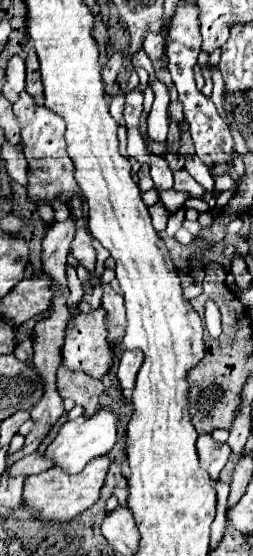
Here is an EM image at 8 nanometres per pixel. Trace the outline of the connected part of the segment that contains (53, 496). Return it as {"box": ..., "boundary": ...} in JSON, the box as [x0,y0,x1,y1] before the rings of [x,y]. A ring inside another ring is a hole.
{"box":[22,457,108,523],"boundary":[[[96,457],[92,459],[80,473],[68,475],[60,467],[52,467],[40,475],[30,475],[24,481],[24,495],[22,495],[22,507],[32,513],[34,519],[46,523],[68,523],[76,515],[80,515],[84,509],[94,505],[98,501],[100,487],[104,485],[104,477],[108,471],[108,457]]]}

